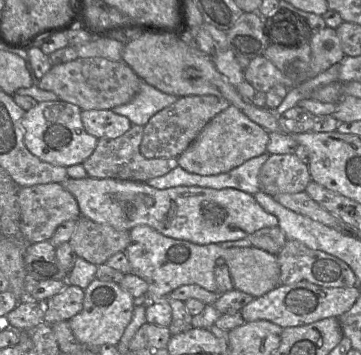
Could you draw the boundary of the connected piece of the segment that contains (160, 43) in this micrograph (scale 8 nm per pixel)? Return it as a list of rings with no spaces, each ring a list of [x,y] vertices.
[[[137,34],[134,39],[125,43],[122,51],[125,62],[137,76],[163,93],[177,97],[214,95],[226,99],[230,105],[236,106],[251,121],[266,131],[282,132],[278,123],[278,115],[274,110],[257,107],[244,100],[234,87],[214,66],[213,62],[200,52],[190,41],[170,34]]]

